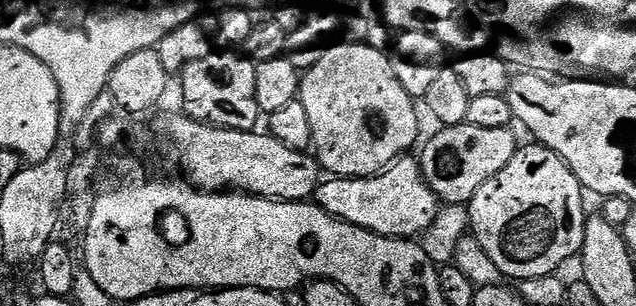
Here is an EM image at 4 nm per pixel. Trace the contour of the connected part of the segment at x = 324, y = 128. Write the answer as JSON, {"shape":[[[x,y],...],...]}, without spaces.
{"shape":[[[365,43],[329,44],[322,59],[318,59],[314,67],[303,70],[298,99],[302,107],[306,107],[306,119],[310,119],[314,156],[320,162],[321,170],[332,177],[375,177],[399,157],[405,156],[416,140],[421,140],[417,102],[408,94],[406,87],[398,83],[393,58]]]}

